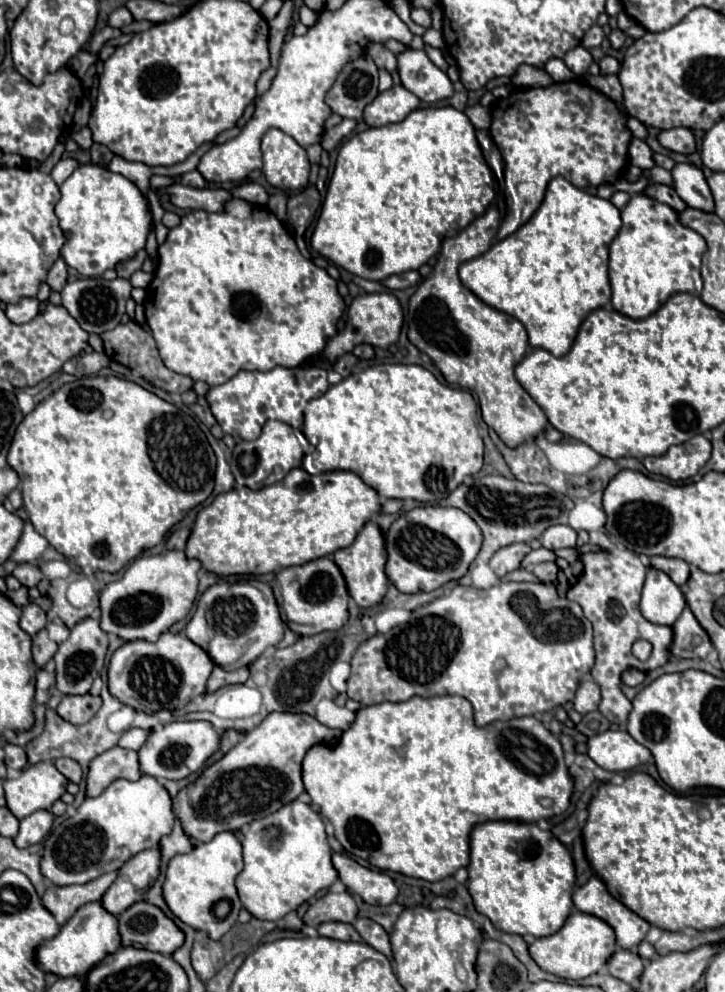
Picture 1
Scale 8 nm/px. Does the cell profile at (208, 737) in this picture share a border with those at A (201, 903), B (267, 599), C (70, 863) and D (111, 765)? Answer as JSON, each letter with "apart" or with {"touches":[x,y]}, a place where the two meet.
{"A":"apart","B":"apart","C":{"touches":[152,776]},"D":{"touches":[138,762]}}

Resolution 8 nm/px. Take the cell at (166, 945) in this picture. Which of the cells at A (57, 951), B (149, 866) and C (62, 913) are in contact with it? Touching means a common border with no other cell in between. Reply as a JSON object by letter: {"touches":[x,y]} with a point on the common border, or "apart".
{"A":{"touches":[118,930]},"B":{"touches":[130,906]},"C":"apart"}

